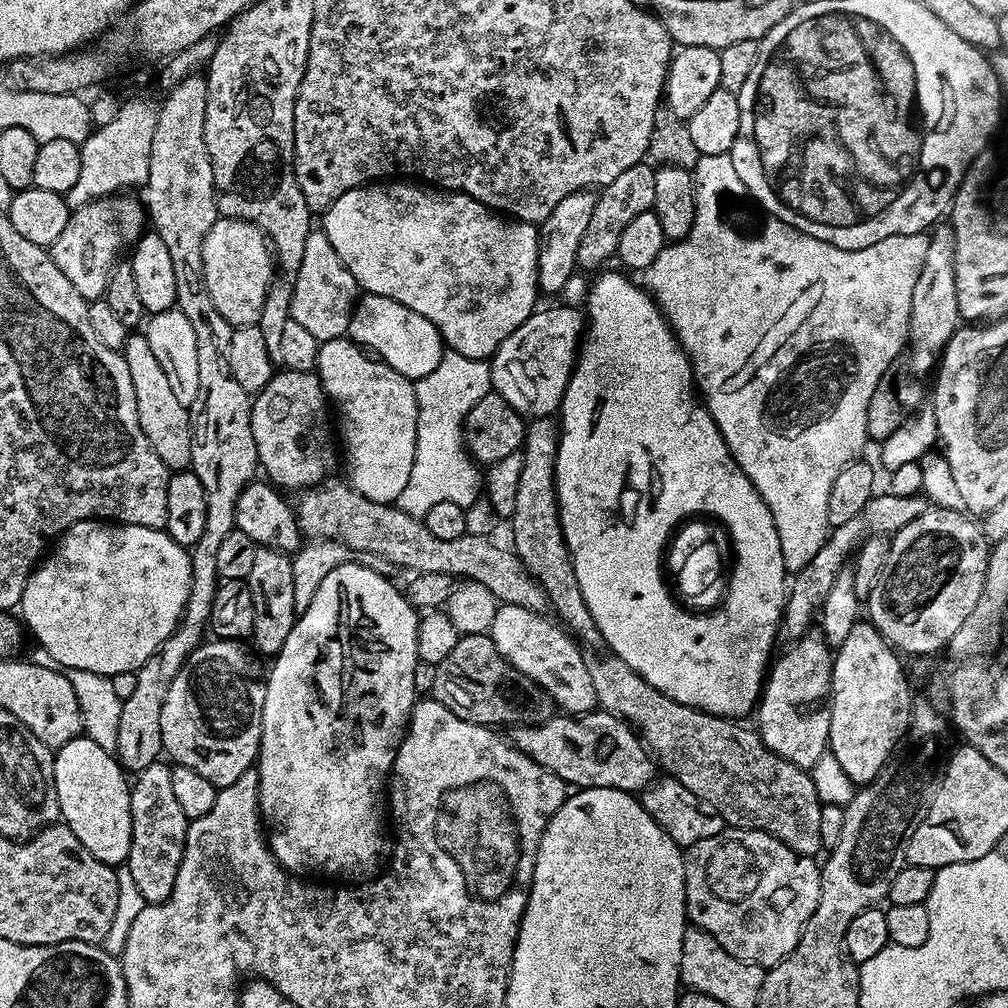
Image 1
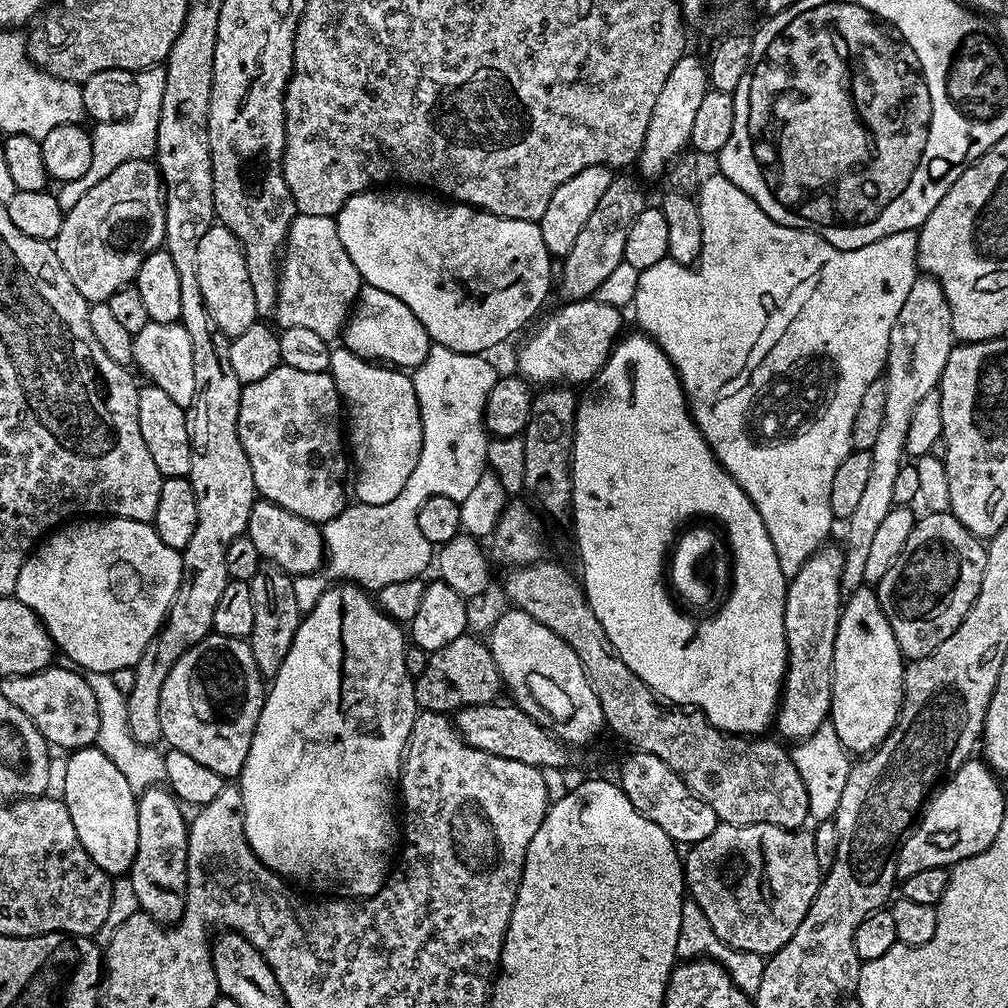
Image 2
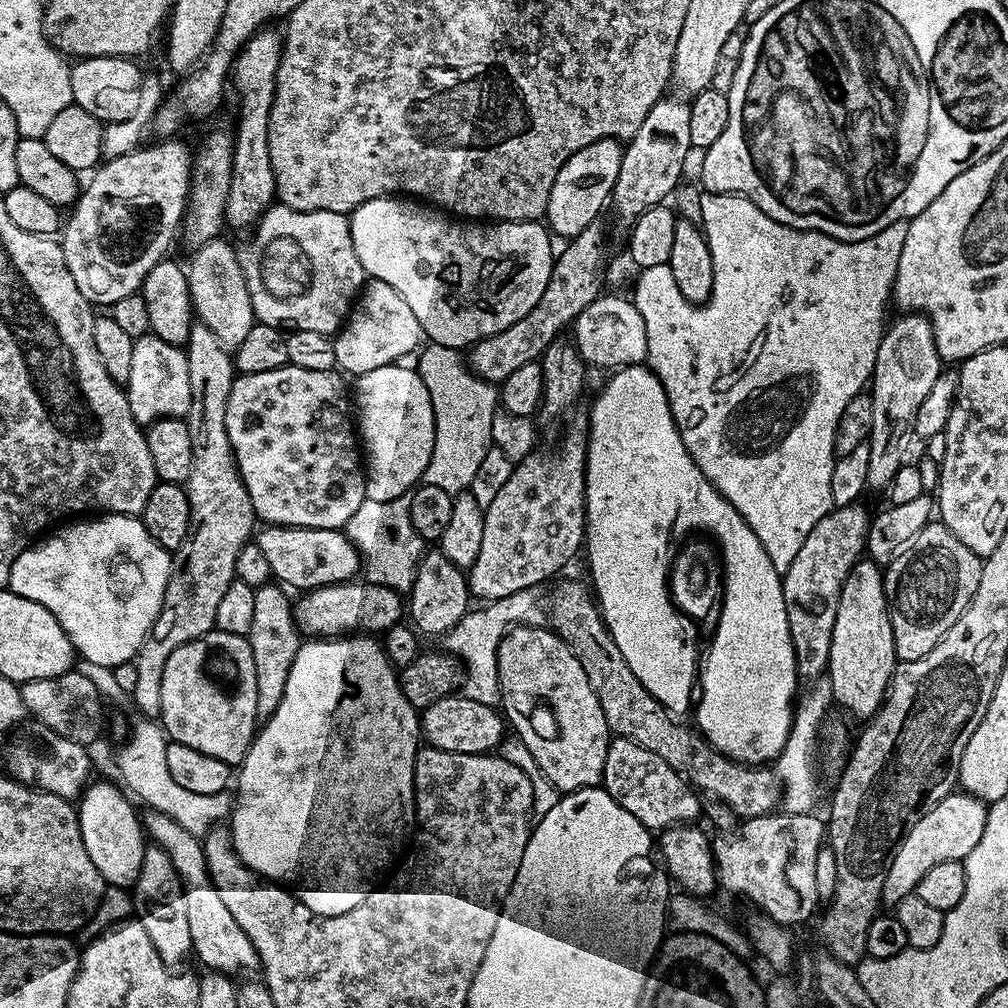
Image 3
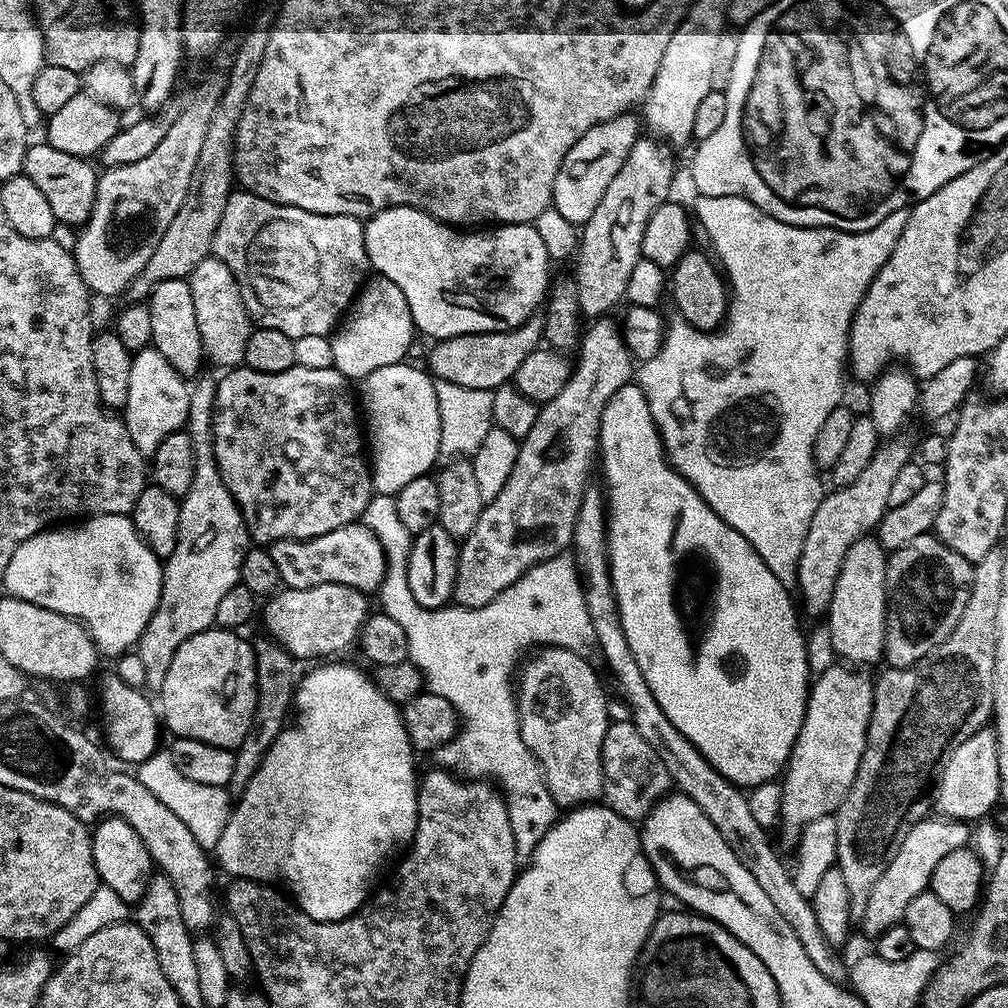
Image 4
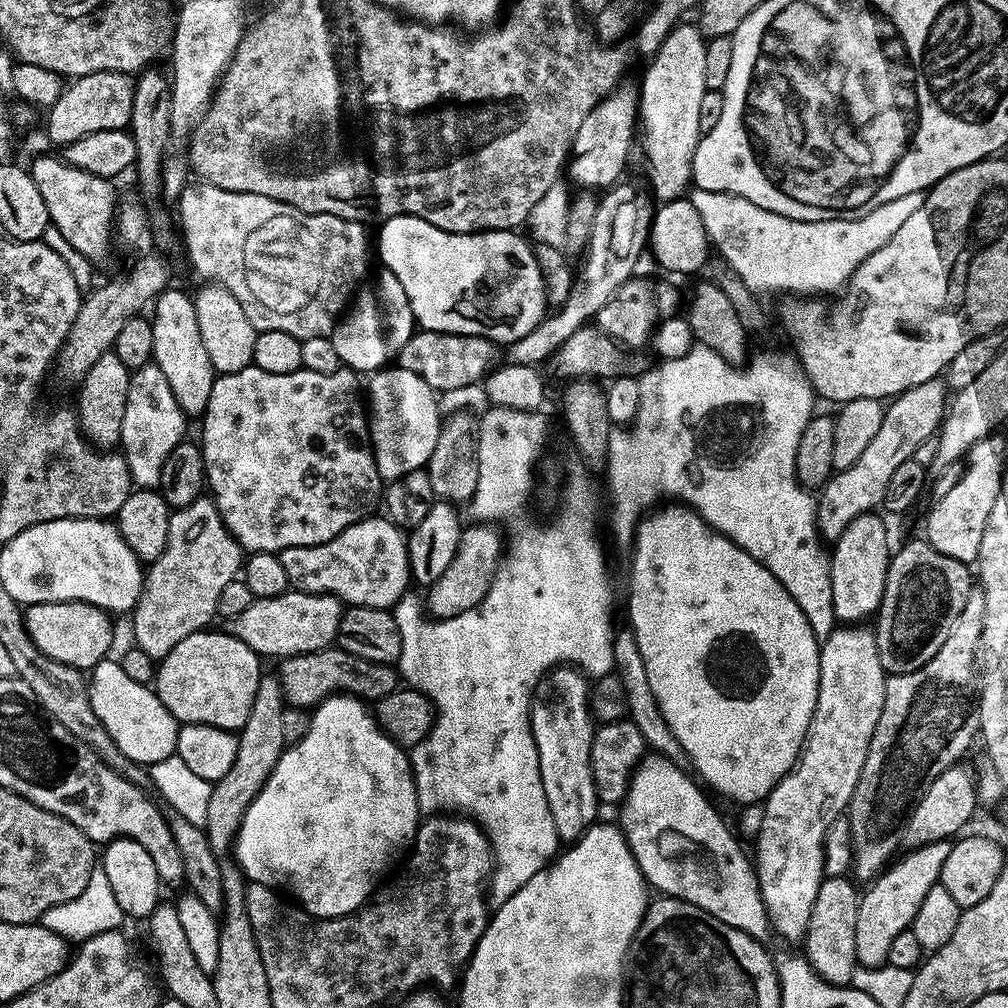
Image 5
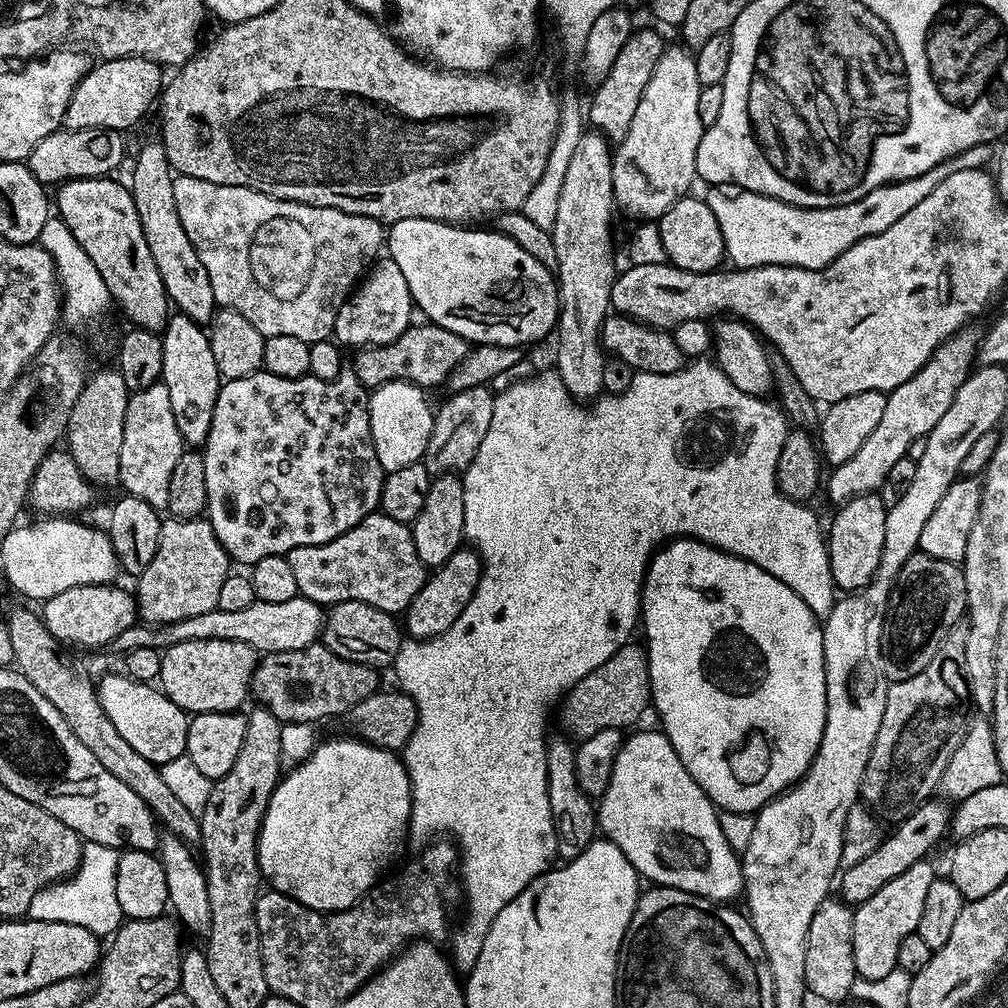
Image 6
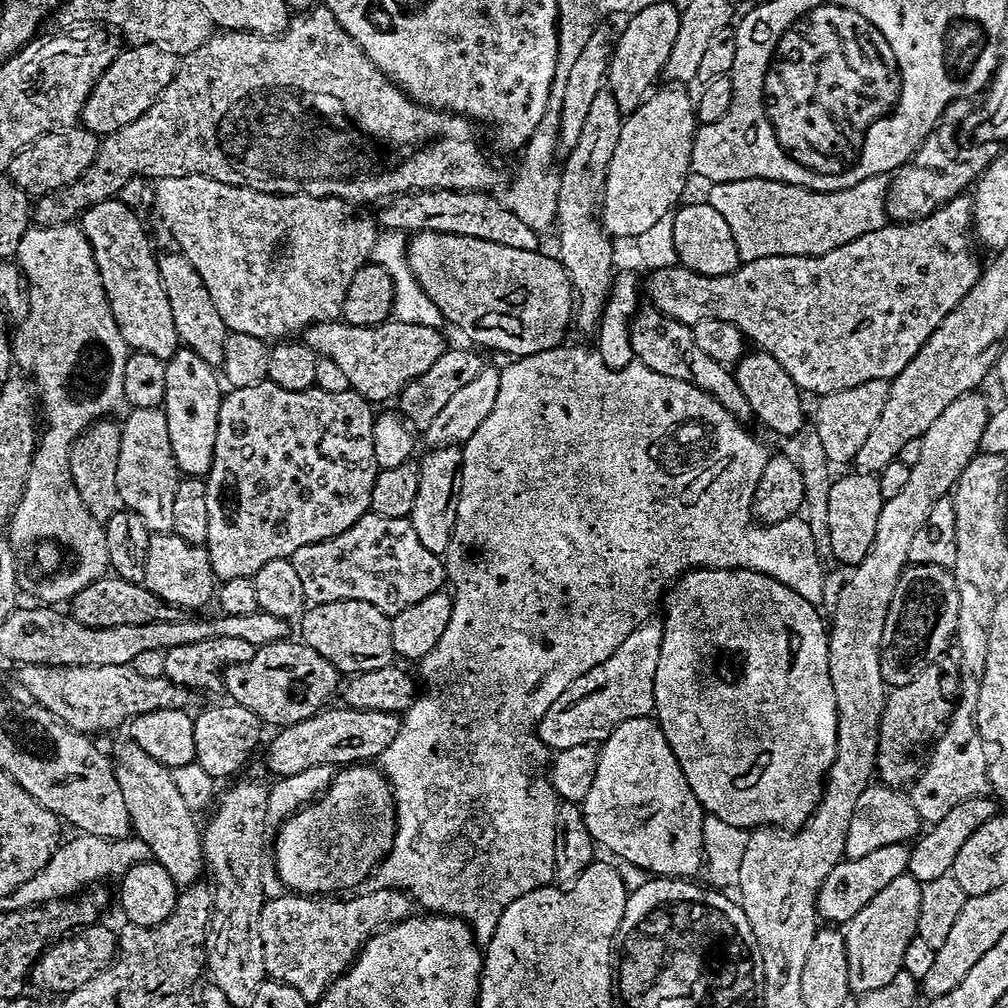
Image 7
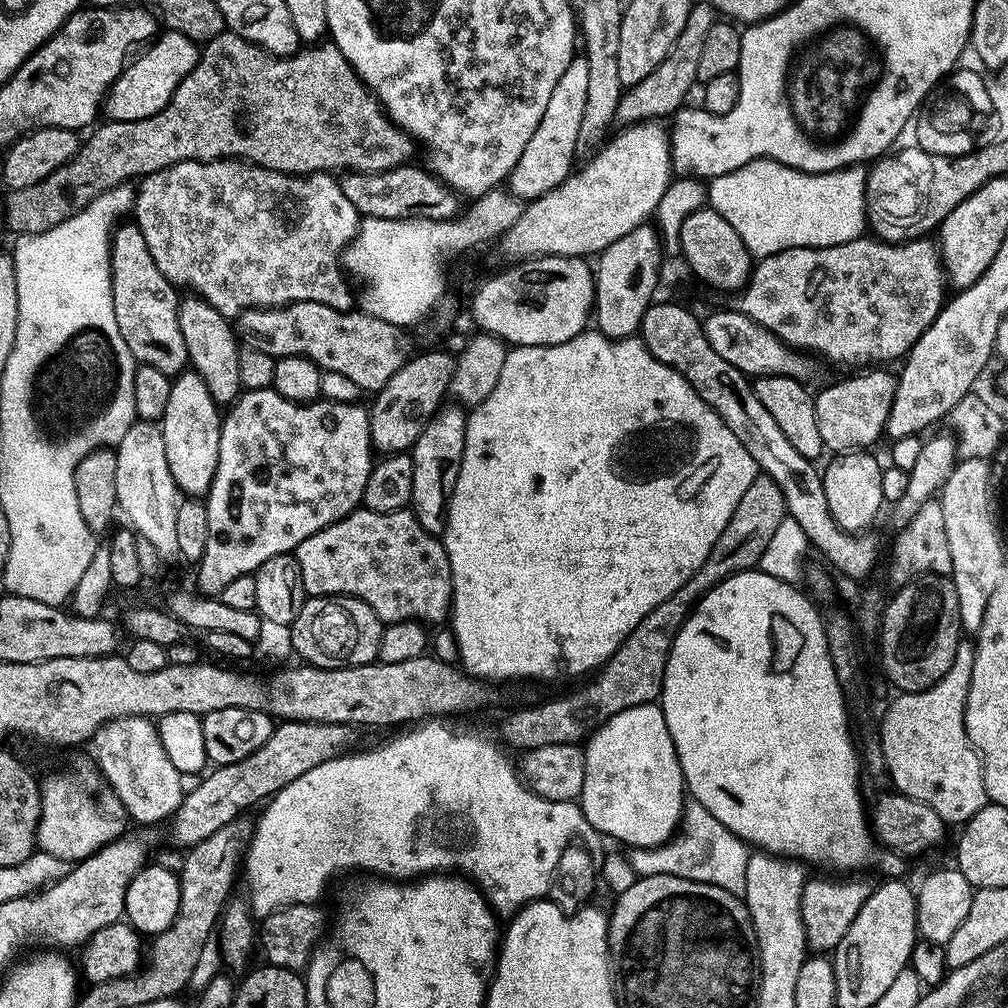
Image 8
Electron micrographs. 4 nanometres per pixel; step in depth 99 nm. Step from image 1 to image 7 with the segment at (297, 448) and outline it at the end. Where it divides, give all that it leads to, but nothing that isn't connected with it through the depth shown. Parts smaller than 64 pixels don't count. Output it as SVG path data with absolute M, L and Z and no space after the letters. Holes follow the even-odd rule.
M273 380L258 382L258 386L242 386L223 393L218 410L218 434L214 438L214 458L206 477L206 502L210 506L210 534L206 551L217 581L230 578L253 577L266 562L291 558L298 546L322 542L331 536L342 534L372 506L372 491L376 481L377 466L374 458L374 415L373 405L362 394L354 391L330 394L315 386L302 390L282 390Z

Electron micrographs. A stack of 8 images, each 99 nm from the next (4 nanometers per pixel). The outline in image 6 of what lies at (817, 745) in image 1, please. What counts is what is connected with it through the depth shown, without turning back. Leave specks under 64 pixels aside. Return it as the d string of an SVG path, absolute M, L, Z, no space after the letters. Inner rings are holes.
M972 326L961 328L945 344L940 344L938 350L934 350L926 366L922 366L922 370L918 370L914 378L902 382L902 386L887 393L886 410L870 438L862 442L858 454L854 454L850 462L837 464L829 471L832 472L829 476L827 473L826 488L828 484L828 496L833 500L833 505L842 505L847 500L865 496L868 492L879 493L882 482L886 482L886 474L890 474L894 462L906 456L910 442L914 438L927 436L930 430L934 430L934 426L938 426L942 414L950 410L954 394L958 394L962 382L966 382L966 378L974 371L981 339L981 333L976 333Z

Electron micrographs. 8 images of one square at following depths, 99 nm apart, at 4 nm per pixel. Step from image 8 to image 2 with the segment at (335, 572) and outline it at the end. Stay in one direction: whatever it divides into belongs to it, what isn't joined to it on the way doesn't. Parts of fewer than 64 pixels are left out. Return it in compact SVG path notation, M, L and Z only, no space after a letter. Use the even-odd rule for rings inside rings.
M260 498L248 512L246 534L254 542L261 561L276 565L289 576L295 578L311 572L321 571L326 560L323 531L312 521L282 510L274 502Z

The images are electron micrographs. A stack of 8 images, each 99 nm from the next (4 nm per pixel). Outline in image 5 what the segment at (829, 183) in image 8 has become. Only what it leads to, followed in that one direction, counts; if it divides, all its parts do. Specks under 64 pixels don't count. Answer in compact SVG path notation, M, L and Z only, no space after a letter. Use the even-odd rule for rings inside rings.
M697 187L690 192L692 205L698 214L702 214L711 247L723 256L752 293L784 292L804 298L824 294L820 292L839 293L856 267L866 262L874 250L882 250L882 246L894 238L894 233L905 224L906 218L922 206L924 198L923 192L905 194L903 198L894 198L894 202L870 210L870 214L862 218L795 220L762 210L762 206L754 206L754 202L728 192Z

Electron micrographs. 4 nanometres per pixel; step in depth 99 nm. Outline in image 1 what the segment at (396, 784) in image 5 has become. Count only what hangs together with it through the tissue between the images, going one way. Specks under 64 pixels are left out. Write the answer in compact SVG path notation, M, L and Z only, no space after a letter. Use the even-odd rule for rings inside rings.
M345 562L337 564L335 568L330 569L326 574L326 578L322 578L322 582L318 586L318 590L314 590L314 598L310 602L310 606L306 606L304 612L299 613L294 630L290 630L290 638L286 638L286 646L282 646L282 650L271 661L272 673L267 673L266 687L264 689L264 709L262 710L262 734L260 735L260 755L258 757L258 771L260 773L260 815L263 823L266 825L266 839L268 847L271 848L276 856L276 861L286 869L287 872L293 874L308 874L304 872L325 872L332 882L367 882L381 871L382 865L386 860L386 848L384 852L384 816L386 820L386 808L380 805L380 791L385 791L386 781L389 779L392 763L396 757L396 750L404 741L408 730L408 719L412 717L412 707L416 705L418 693L414 690L414 666L420 655L418 654L418 626L420 625L420 616L417 609L413 608L409 602L407 595L403 591L400 592L383 576L380 572L375 572L372 568L363 568L360 564L351 564Z

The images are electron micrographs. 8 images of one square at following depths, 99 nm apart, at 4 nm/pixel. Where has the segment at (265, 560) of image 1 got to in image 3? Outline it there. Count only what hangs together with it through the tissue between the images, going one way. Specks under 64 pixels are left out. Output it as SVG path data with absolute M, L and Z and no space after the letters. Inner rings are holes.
M276 582L263 584L261 588L256 589L256 593L254 594L254 619L250 625L250 630L248 631L246 639L250 646L250 654L254 654L254 683L258 686L258 710L256 711L256 719L260 722L268 720L274 714L274 710L278 710L278 702L282 702L282 694L286 694L286 678L290 678L290 666L294 666L294 658L298 658L298 650L302 643L302 633L300 629L296 627L294 604L291 599L288 601L287 594L289 595L289 593Z

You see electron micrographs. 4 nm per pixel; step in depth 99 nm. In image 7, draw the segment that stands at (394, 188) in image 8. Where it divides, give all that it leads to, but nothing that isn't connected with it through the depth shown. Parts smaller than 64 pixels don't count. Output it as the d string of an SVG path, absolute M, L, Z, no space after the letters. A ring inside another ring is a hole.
M432 188L429 192L409 192L403 196L393 196L383 205L384 208L378 215L378 220L385 229L399 230L405 234L418 232L441 232L442 234L454 234L466 238L482 238L486 242L494 242L498 246L510 246L514 250L537 251L541 247L541 233L535 232L518 214L512 210L506 210L503 199L492 197L491 191L487 192L459 192L458 190L446 190L445 188Z

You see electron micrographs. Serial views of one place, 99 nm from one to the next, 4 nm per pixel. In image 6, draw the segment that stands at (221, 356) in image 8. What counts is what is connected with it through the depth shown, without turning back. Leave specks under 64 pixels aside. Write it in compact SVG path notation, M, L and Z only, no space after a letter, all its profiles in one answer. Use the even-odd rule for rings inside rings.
M152 138L141 146L132 164L130 187L134 206L138 206L142 234L146 234L146 246L150 246L150 254L154 254L154 266L158 266L158 274L162 274L164 293L179 315L189 316L195 324L207 325L218 311L214 286L210 286L210 274L206 274L202 258L198 258L190 238L186 238L186 230L182 230L178 202L174 202L174 173L160 139Z

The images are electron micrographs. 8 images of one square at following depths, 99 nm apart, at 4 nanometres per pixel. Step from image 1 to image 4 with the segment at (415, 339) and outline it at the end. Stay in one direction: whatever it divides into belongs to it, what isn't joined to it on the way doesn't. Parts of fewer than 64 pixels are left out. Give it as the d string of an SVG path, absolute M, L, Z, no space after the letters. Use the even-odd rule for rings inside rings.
M373 275L359 289L346 315L331 333L330 339L334 346L332 367L348 377L349 381L363 381L374 370L382 370L382 366L401 363L407 357L404 355L412 344L412 336L414 325L406 294L402 294L402 290L398 290L398 286L394 286L394 282L384 276Z

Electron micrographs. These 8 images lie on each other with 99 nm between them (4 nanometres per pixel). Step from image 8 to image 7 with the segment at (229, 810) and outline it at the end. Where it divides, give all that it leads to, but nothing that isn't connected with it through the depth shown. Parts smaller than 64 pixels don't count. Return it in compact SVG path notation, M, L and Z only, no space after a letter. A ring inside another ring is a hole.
M329 706L275 733L268 746L268 768L273 777L294 776L318 765L334 768L375 761L398 735L401 717L395 712L339 707Z

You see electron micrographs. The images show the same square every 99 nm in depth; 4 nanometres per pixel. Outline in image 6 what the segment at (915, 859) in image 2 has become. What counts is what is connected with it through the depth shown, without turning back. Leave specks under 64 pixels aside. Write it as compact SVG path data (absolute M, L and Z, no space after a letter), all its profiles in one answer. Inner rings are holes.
M931 859L914 862L910 870L898 874L898 878L886 882L874 898L862 902L852 913L854 922L854 966L861 980L886 978L896 967L898 950L902 938L916 930L922 918L922 902L926 902L926 893L938 878L938 872L932 869Z

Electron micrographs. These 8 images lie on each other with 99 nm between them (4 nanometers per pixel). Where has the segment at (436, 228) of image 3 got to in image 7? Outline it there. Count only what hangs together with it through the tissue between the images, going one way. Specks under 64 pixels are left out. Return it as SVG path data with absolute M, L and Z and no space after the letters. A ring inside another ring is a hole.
M418 232L408 240L408 264L417 282L426 290L430 302L434 302L436 312L444 315L450 323L457 324L473 340L469 340L473 345L481 349L497 348L500 352L509 352L512 358L557 347L568 328L570 332L574 320L570 278L555 255L543 256L542 253L540 250L514 250L482 238L441 232Z

